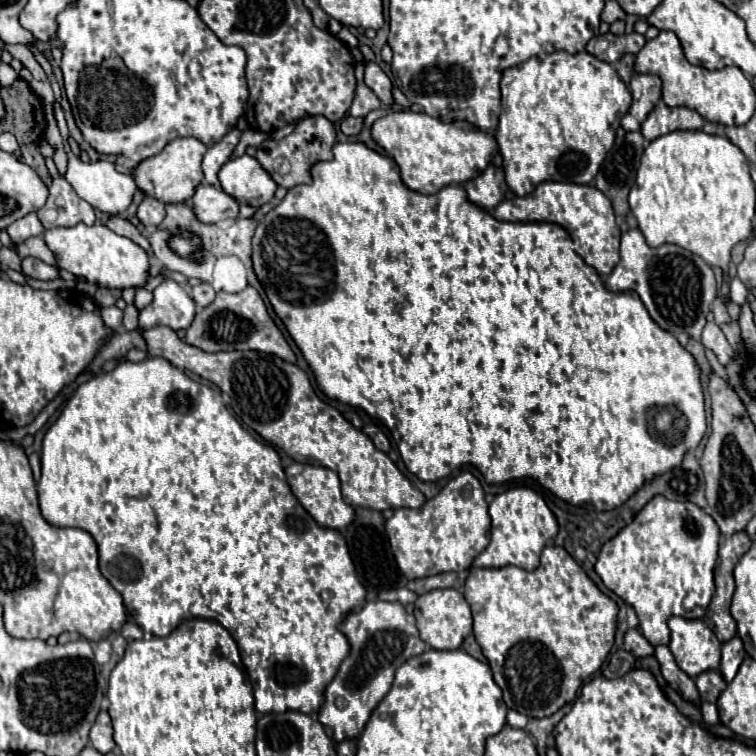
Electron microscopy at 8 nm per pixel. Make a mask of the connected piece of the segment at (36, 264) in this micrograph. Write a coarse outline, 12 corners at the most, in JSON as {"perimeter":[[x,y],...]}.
{"perimeter":[[23,258],[23,272],[39,280],[55,280],[57,266],[39,258]]}

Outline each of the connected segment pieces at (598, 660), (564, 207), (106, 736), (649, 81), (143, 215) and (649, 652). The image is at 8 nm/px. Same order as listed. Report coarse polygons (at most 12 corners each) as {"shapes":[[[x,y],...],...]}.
{"shapes":[[[561,546],[471,568],[473,634],[513,710],[575,700],[617,604]],[[543,182],[493,210],[507,222],[553,222],[603,276],[621,232],[595,186]],[[99,712],[89,740],[107,754],[115,748],[113,726],[107,712]],[[635,72],[633,104],[621,118],[625,130],[639,130],[661,100],[661,80]],[[145,196],[137,218],[145,226],[159,226],[165,204]],[[635,628],[625,634],[625,650],[649,658],[655,648]]]}

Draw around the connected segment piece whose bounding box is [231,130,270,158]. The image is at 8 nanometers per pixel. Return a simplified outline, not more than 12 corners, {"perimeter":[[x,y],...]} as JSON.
{"perimeter":[[245,130],[231,158],[243,156],[249,146],[259,146],[269,134]]}

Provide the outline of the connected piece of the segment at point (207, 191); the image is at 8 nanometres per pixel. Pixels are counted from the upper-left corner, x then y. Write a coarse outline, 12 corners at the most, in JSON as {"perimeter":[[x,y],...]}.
{"perimeter":[[201,184],[193,210],[201,222],[233,220],[239,202]]}

